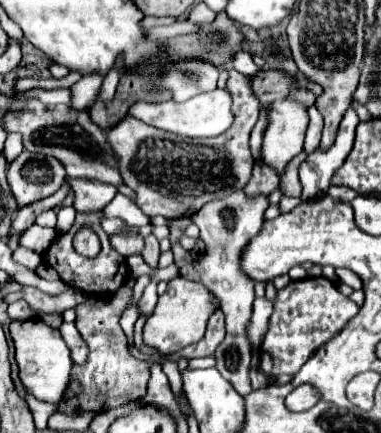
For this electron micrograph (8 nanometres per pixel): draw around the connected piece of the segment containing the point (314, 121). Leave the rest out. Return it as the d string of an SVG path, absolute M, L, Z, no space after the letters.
M311 106L307 110L307 114L309 114L309 126L307 126L307 138L305 138L305 154L311 154L319 148L321 130L323 130L323 116L319 114L319 110L315 106Z

